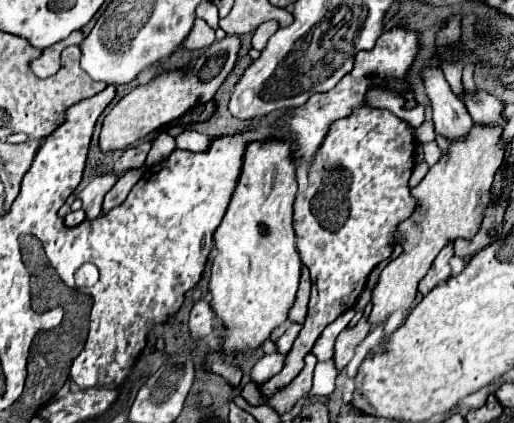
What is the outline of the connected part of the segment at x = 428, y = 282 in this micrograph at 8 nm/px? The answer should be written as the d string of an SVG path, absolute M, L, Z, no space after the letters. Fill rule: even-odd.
M452 245L450 247L444 247L444 251L440 251L440 255L436 257L432 269L428 271L428 275L420 281L420 295L428 295L436 285L440 285L442 281L446 281L450 277L450 257L454 255L454 249Z

